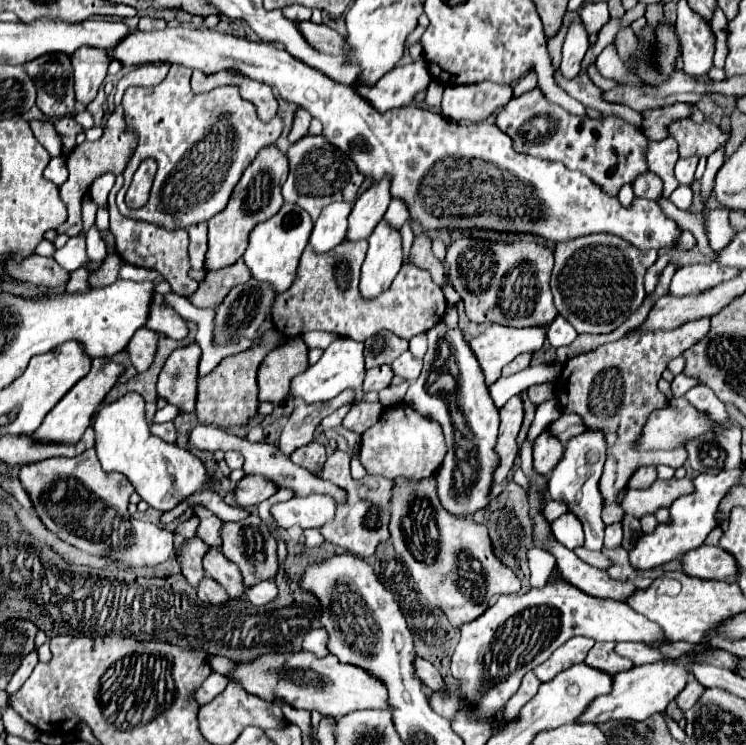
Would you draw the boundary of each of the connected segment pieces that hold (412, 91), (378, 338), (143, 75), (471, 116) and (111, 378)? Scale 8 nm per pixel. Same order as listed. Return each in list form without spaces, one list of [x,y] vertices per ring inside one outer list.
[[[416,61],[404,67],[394,67],[374,87],[356,85],[356,91],[384,113],[388,109],[412,103],[414,97],[430,85],[430,81],[432,77],[426,63]]]
[[[380,331],[374,337],[364,341],[364,359],[366,359],[366,369],[392,363],[398,355],[408,351],[408,341],[390,333],[390,331]]]
[[[146,63],[146,65],[140,65],[140,67],[132,69],[130,73],[126,73],[126,75],[118,81],[114,103],[120,105],[124,91],[126,91],[128,87],[132,87],[132,85],[144,85],[144,87],[158,85],[158,83],[166,77],[168,67],[170,67],[170,63]]]
[[[489,81],[476,85],[456,85],[444,89],[440,113],[448,121],[480,123],[496,109],[504,107],[514,97],[510,85],[498,85]]]
[[[104,357],[92,359],[90,373],[86,377],[82,377],[82,381],[78,381],[78,385],[74,385],[74,389],[70,389],[70,393],[66,393],[66,397],[62,397],[62,401],[58,401],[58,405],[46,415],[42,429],[38,429],[38,433],[34,433],[30,437],[34,437],[34,441],[54,443],[54,445],[74,445],[74,441],[80,441],[82,433],[90,425],[90,417],[96,411],[98,403],[112,389],[112,385],[116,383],[116,379],[122,371],[124,371],[124,367],[110,359],[104,359]]]

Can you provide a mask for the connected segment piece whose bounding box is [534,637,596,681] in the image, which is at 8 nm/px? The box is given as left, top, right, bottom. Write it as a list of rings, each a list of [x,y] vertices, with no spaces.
[[[572,637],[564,645],[560,645],[542,665],[538,665],[534,671],[540,681],[554,679],[560,671],[568,669],[570,665],[582,663],[586,659],[586,653],[594,647],[596,641],[590,641],[586,637]]]

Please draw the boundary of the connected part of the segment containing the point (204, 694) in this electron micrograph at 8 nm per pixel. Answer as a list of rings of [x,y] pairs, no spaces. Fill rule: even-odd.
[[[212,673],[212,675],[202,683],[202,687],[196,691],[196,701],[198,701],[200,705],[212,701],[216,695],[220,695],[220,693],[226,689],[228,683],[230,683],[230,677],[222,675],[222,673]]]

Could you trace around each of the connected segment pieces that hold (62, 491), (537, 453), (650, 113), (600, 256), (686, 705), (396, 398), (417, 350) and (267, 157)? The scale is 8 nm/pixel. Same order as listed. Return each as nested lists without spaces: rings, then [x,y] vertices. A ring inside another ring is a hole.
[[[86,449],[72,459],[54,457],[22,465],[18,477],[30,493],[42,523],[68,545],[136,567],[156,567],[168,561],[174,551],[174,531],[164,531],[154,523],[140,523],[130,517],[128,499],[134,487],[122,473],[102,471],[94,449]]]
[[[546,427],[534,439],[534,447],[532,449],[534,449],[534,467],[536,467],[536,471],[542,473],[542,475],[548,475],[556,467],[556,463],[560,461],[562,451],[564,451],[564,445]]]
[[[670,105],[670,107],[664,107],[664,109],[648,109],[648,111],[644,111],[642,131],[646,133],[648,139],[660,141],[668,135],[666,127],[674,119],[682,119],[682,117],[690,117],[688,105]]]
[[[586,235],[556,245],[552,293],[554,305],[578,333],[610,333],[618,329],[644,301],[644,275],[656,261],[656,251],[642,253],[628,241],[610,235]]]
[[[692,679],[692,681],[684,687],[684,691],[676,697],[678,707],[680,707],[682,711],[688,711],[688,709],[698,701],[698,697],[700,697],[704,691],[706,691],[706,687],[704,687],[700,681]]]
[[[402,383],[402,385],[390,385],[390,387],[382,389],[382,391],[378,393],[380,403],[382,403],[384,407],[394,405],[394,403],[400,403],[400,401],[404,399],[404,395],[406,395],[406,389],[408,389],[408,383]]]
[[[425,333],[416,335],[410,339],[410,351],[414,357],[424,357],[428,349],[427,336]]]
[[[274,145],[264,147],[258,153],[258,157],[250,163],[250,167],[244,171],[244,175],[240,177],[226,209],[208,221],[208,253],[206,253],[204,273],[230,267],[244,255],[248,245],[248,233],[254,229],[254,225],[270,219],[282,207],[284,199],[282,199],[280,187],[286,175],[288,175],[286,155],[280,153]]]

